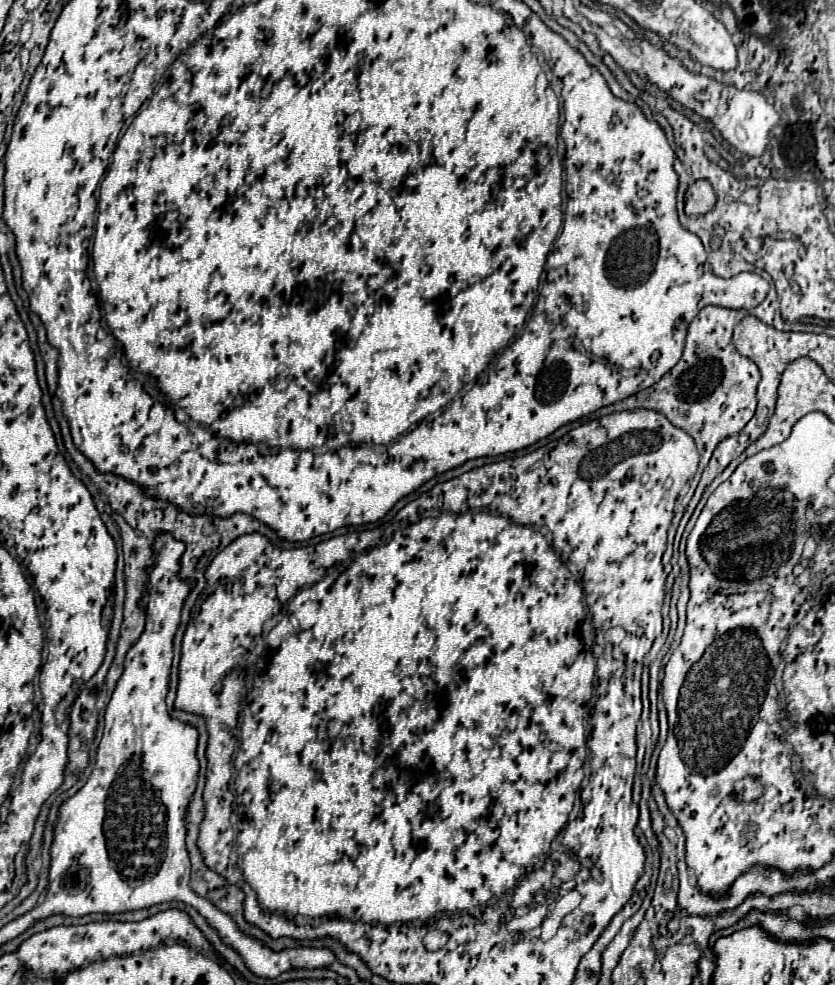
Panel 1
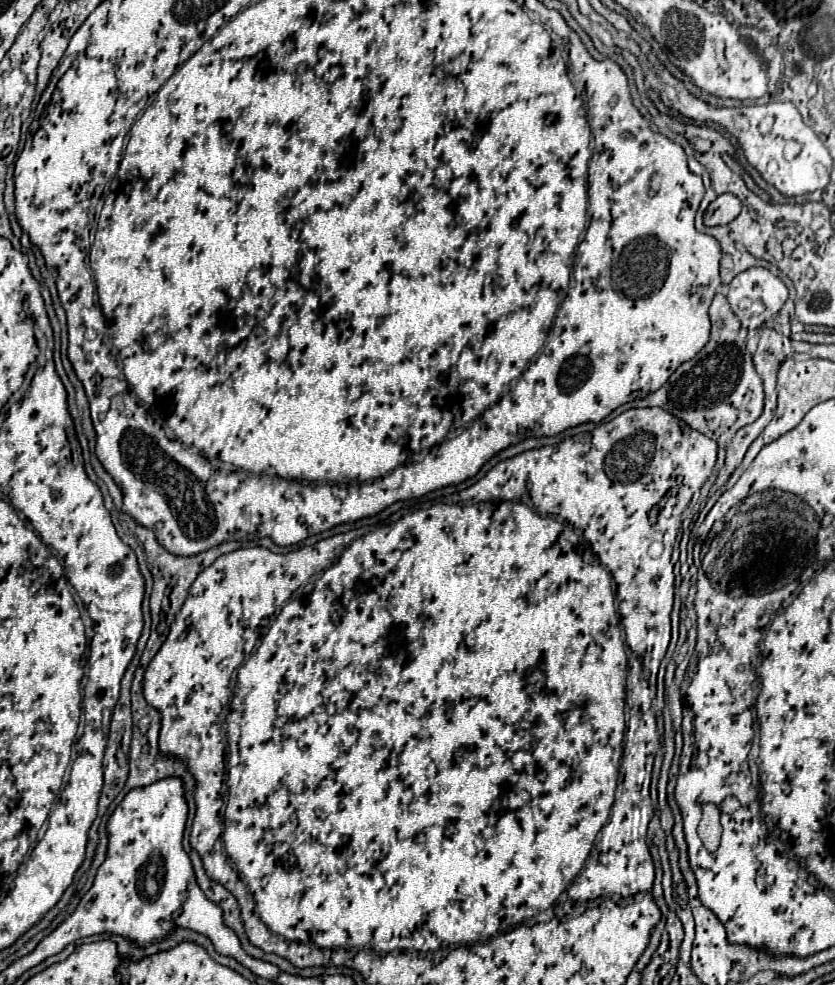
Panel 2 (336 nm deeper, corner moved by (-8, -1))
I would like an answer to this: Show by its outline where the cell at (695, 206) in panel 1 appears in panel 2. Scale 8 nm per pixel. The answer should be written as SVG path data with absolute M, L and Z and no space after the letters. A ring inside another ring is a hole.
M720 194L704 212L706 226L722 226L740 214L740 200L734 194Z

